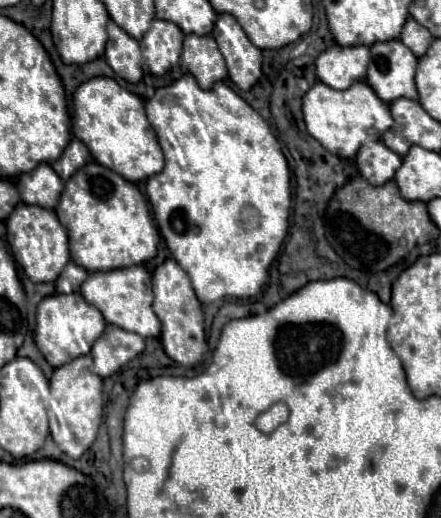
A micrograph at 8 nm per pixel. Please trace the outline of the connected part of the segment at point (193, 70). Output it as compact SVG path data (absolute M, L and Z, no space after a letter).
M188 34L184 38L182 62L188 68L188 72L196 78L200 88L206 90L210 90L216 82L228 76L224 56L218 50L218 44L212 36Z

